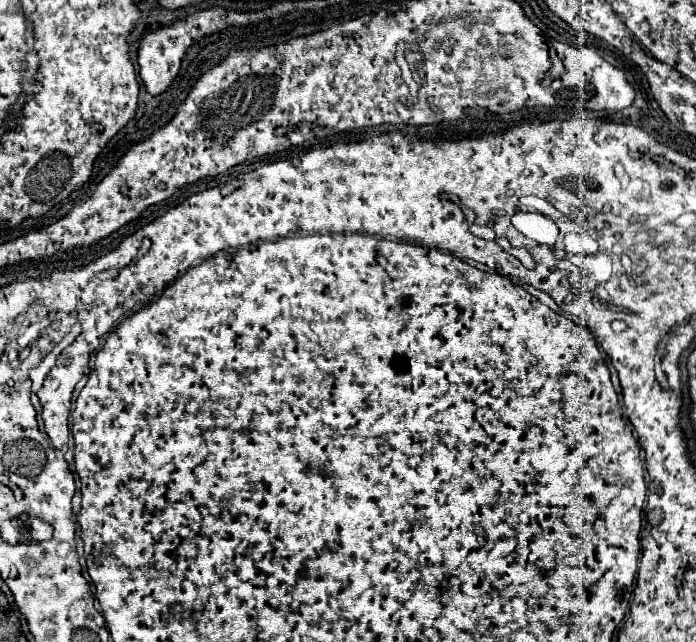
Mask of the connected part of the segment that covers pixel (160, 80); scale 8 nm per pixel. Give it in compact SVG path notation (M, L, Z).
M207 7L207 9L197 9L193 15L189 15L187 19L177 19L173 25L165 25L165 27L157 27L157 29L147 29L141 39L139 39L139 47L137 47L137 63L139 63L139 75L147 87L149 95L159 95L163 93L169 83L175 79L179 65L181 65L181 57L185 55L185 51L189 49L191 43L195 43L197 39L201 39L203 35L209 35L213 31L221 31L227 25L249 25L253 21L259 19L259 11L233 11L233 9L225 9L225 7Z

